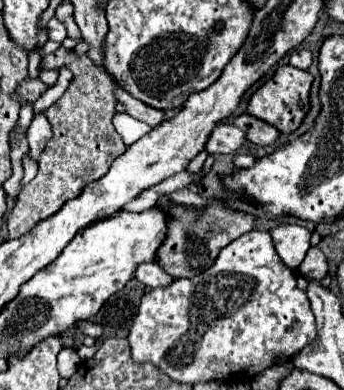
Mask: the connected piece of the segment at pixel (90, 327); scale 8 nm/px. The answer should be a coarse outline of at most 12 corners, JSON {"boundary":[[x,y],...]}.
{"boundary":[[94,321],[78,323],[82,333],[98,339],[102,325]]}

